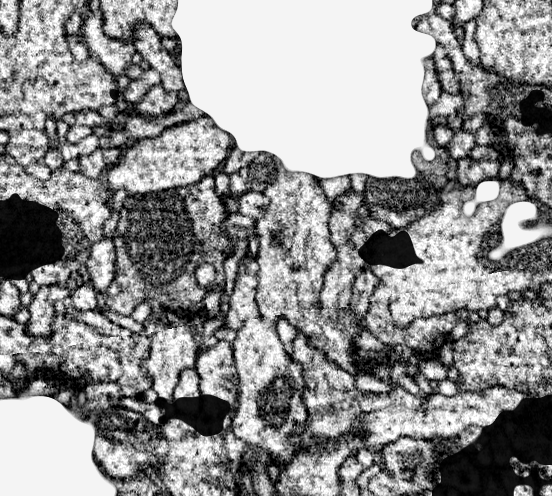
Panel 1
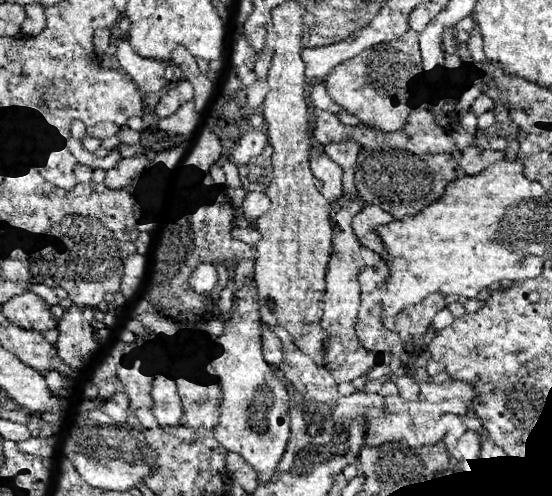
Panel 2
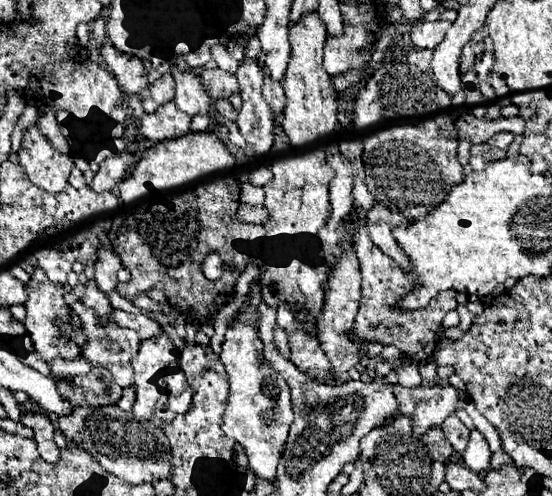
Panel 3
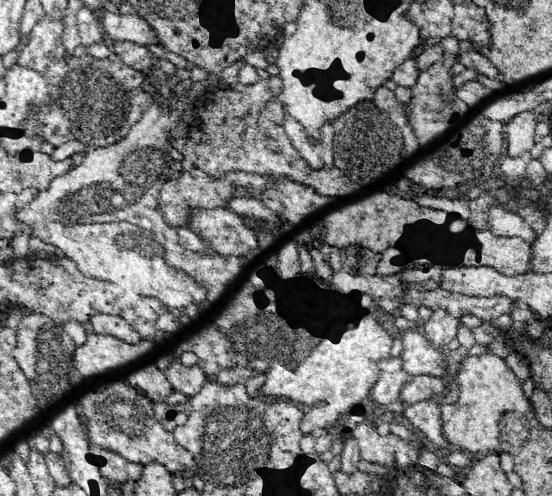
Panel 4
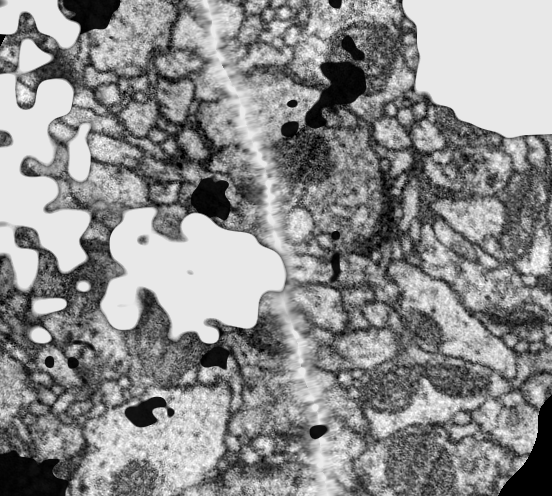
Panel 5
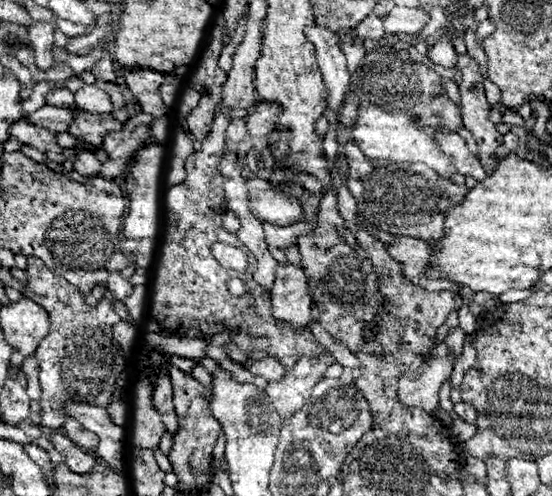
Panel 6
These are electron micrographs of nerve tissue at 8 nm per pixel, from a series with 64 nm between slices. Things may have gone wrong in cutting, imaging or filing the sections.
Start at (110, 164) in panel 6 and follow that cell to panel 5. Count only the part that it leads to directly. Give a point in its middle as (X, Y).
(259, 55)

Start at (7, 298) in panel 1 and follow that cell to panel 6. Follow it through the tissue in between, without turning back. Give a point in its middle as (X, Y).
(26, 322)

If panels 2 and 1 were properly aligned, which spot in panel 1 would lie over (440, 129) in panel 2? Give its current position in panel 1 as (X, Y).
(440, 141)

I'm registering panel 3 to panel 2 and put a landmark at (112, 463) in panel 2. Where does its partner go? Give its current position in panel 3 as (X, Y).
(123, 454)

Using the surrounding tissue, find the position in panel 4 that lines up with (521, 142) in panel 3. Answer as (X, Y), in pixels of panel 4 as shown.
(429, 38)

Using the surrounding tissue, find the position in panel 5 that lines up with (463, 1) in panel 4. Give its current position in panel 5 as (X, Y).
(33, 448)

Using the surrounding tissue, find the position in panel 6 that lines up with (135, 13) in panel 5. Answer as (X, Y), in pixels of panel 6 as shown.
(143, 23)

